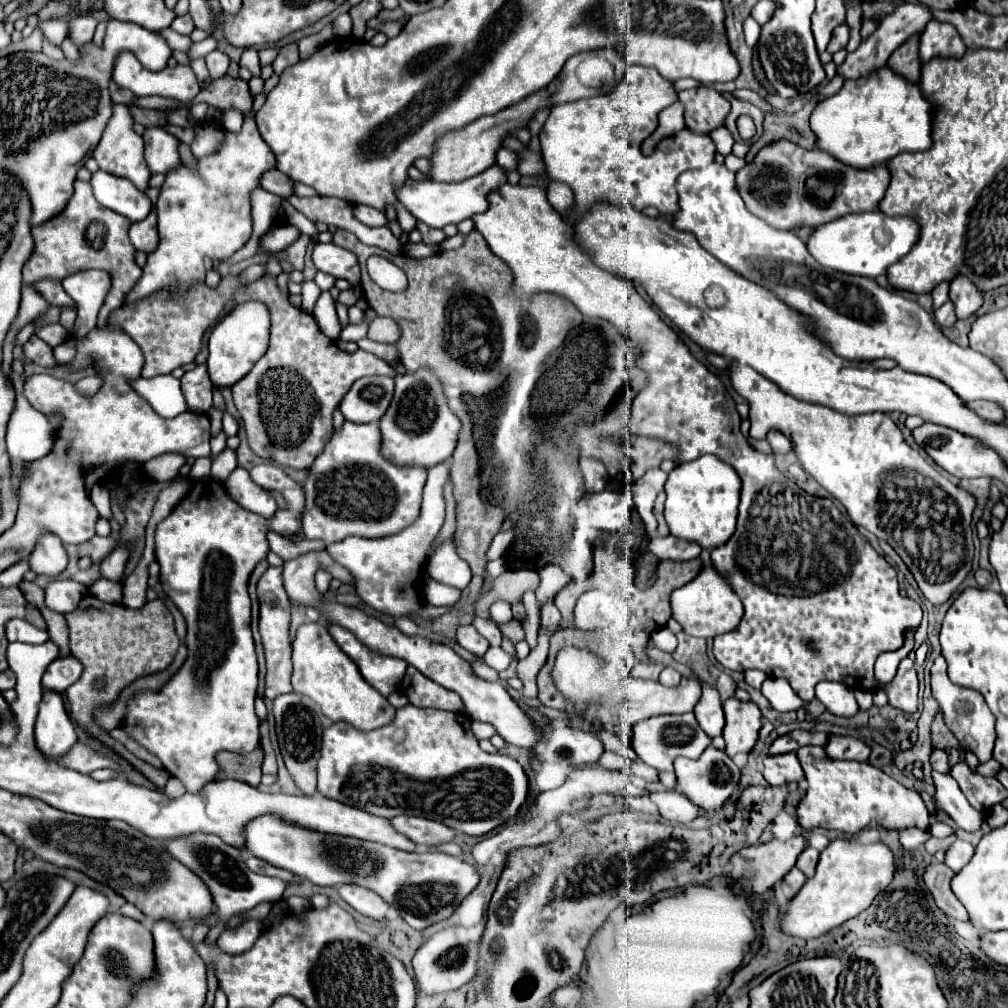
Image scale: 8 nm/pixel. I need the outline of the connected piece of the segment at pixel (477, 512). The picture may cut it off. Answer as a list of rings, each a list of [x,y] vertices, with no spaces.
[[[461,397],[449,399],[449,407],[457,413],[457,417],[463,423],[461,435],[459,435],[459,443],[455,447],[455,453],[451,455],[451,481],[455,485],[453,495],[457,501],[457,531],[455,531],[455,543],[457,543],[457,551],[459,555],[471,565],[473,575],[479,575],[483,579],[487,579],[487,549],[493,541],[493,537],[499,533],[503,521],[505,521],[505,511],[499,505],[485,505],[481,499],[481,479],[479,479],[479,453],[473,441],[473,423],[467,411],[467,405]]]

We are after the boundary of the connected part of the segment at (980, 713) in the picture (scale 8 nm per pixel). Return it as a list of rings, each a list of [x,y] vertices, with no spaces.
[[[941,655],[935,659],[935,663],[931,667],[931,689],[933,689],[933,695],[945,715],[947,727],[955,733],[961,747],[967,751],[973,751],[981,763],[987,763],[993,757],[993,745],[995,745],[997,733],[995,733],[993,713],[989,711],[983,695],[979,691],[969,691],[965,687],[951,683],[947,677],[947,663]]]

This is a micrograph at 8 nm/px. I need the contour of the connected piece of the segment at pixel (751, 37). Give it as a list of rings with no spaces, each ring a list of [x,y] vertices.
[[[747,17],[747,19],[745,19],[745,23],[743,23],[743,29],[745,29],[747,45],[749,45],[749,47],[753,47],[753,43],[757,43],[757,39],[759,39],[759,31],[761,31],[759,23],[757,23],[753,17]]]

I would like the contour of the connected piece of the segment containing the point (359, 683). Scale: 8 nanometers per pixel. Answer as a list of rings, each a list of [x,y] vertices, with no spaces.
[[[305,623],[297,629],[297,637],[293,643],[293,677],[291,685],[295,693],[311,697],[319,703],[321,711],[331,721],[349,721],[353,727],[361,731],[379,729],[395,717],[395,707],[379,695],[357,671],[357,665],[349,655],[345,655],[339,645],[329,635],[323,623]]]

